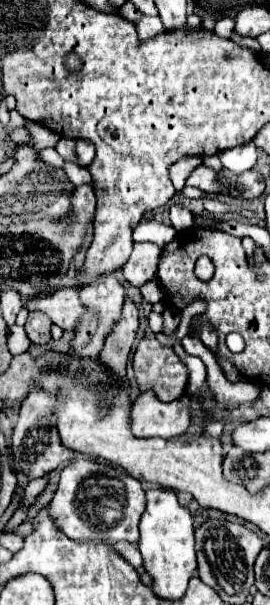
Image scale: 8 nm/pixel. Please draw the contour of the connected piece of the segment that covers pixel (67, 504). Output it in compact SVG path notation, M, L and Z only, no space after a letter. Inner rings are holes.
M75 459L63 471L55 497L49 503L51 517L59 529L77 541L131 541L139 539L139 517L145 509L143 485L129 473L97 461Z

